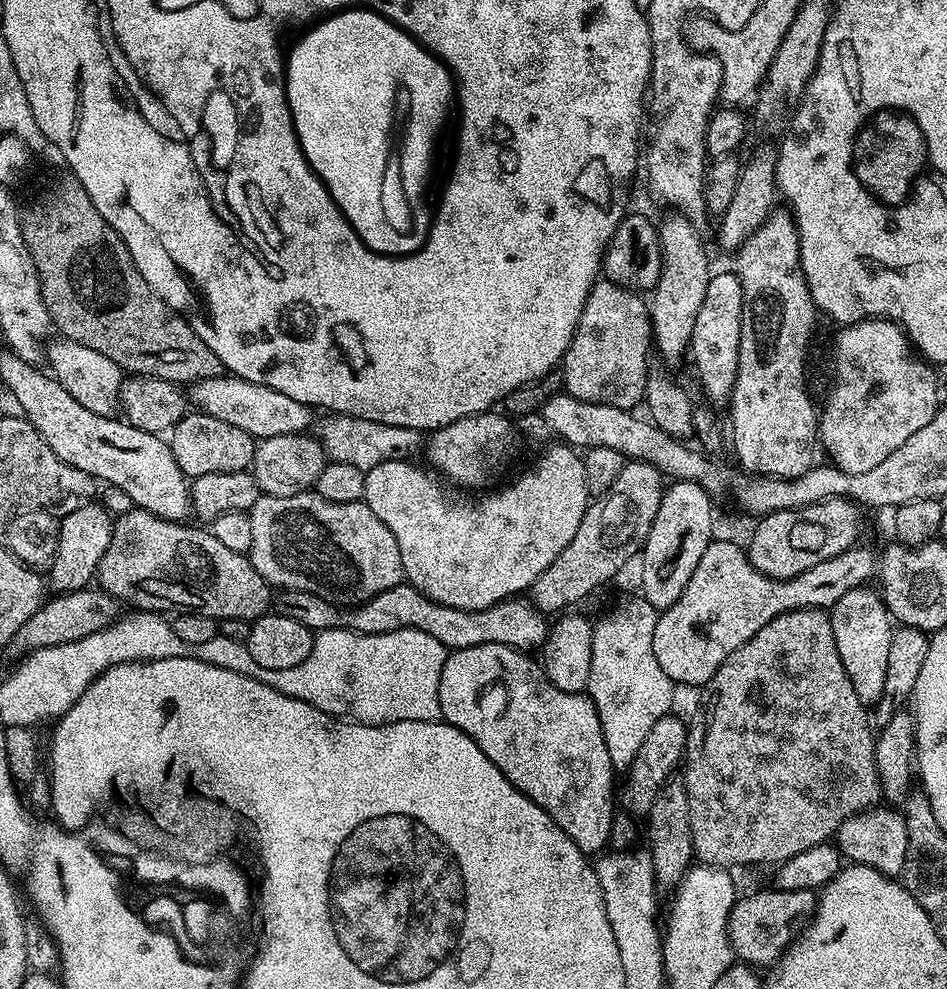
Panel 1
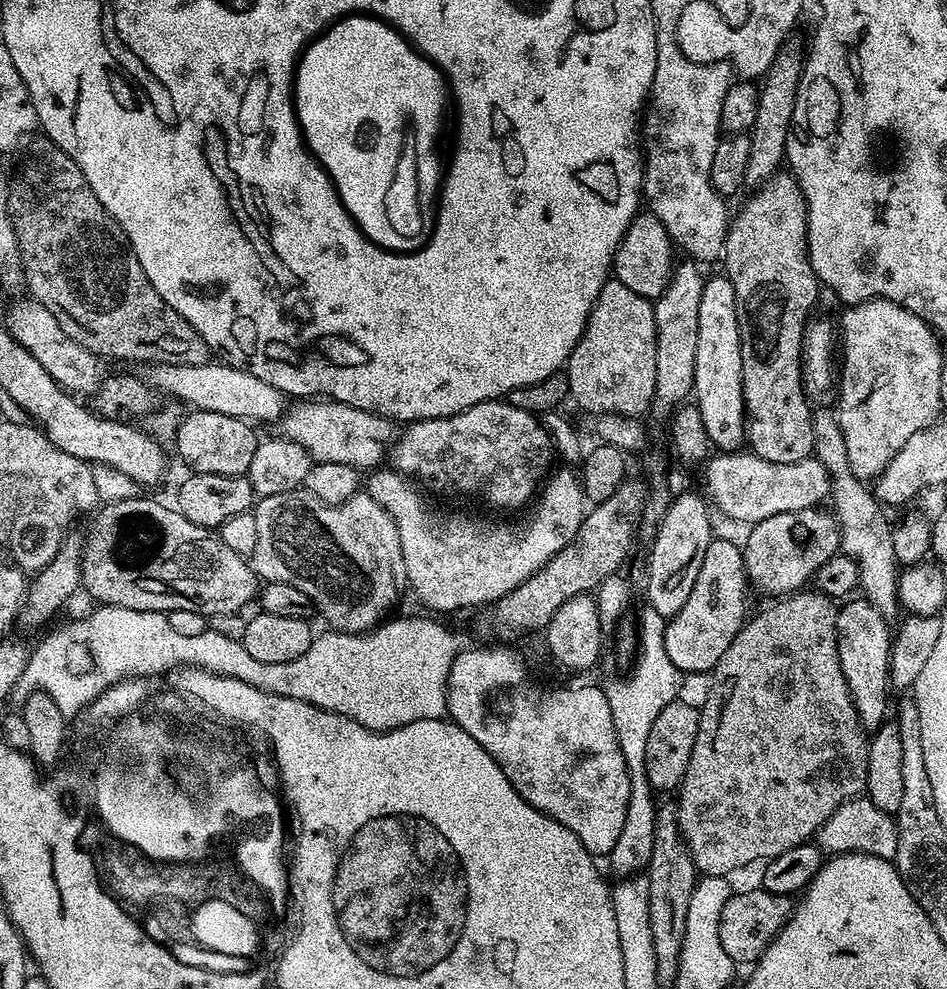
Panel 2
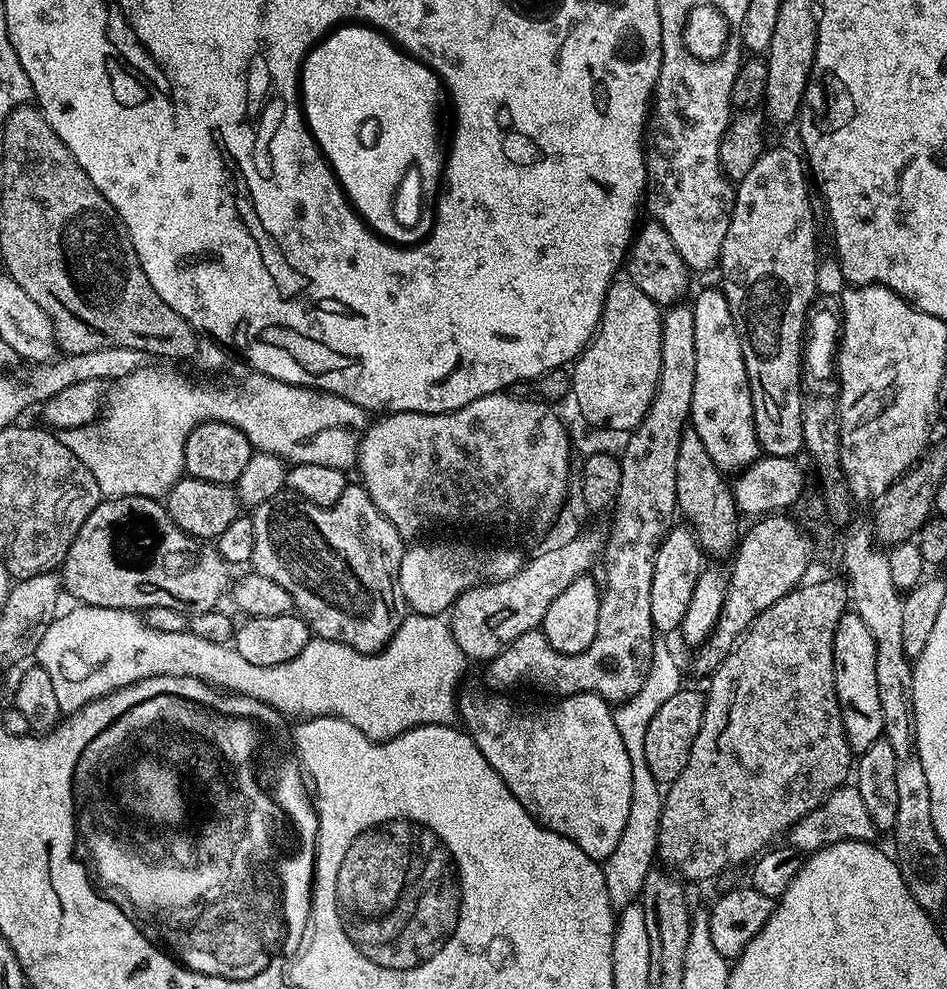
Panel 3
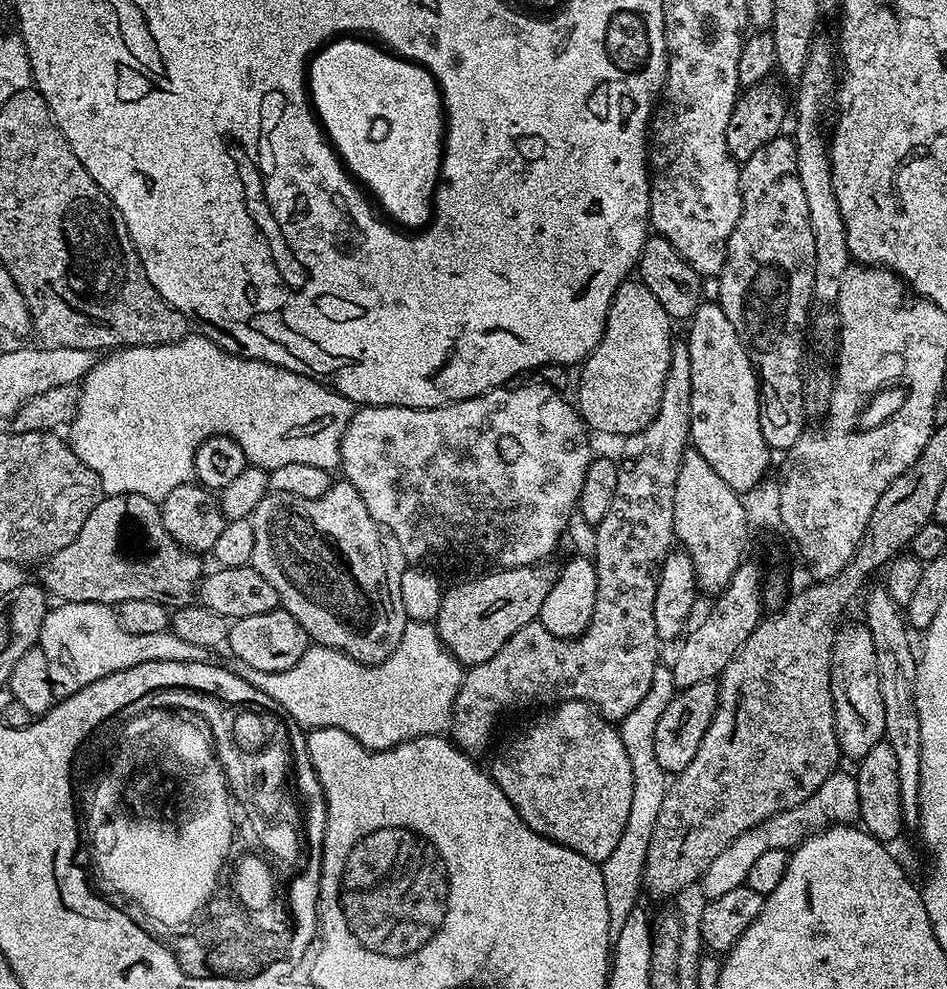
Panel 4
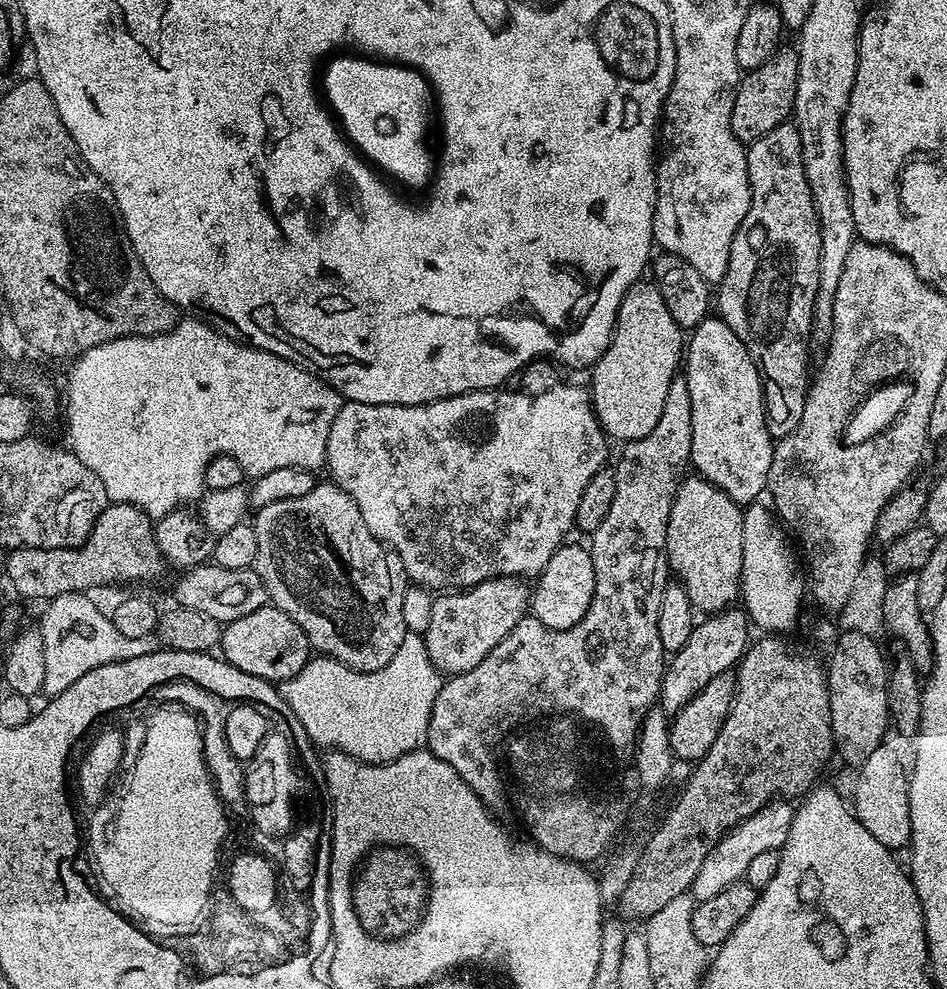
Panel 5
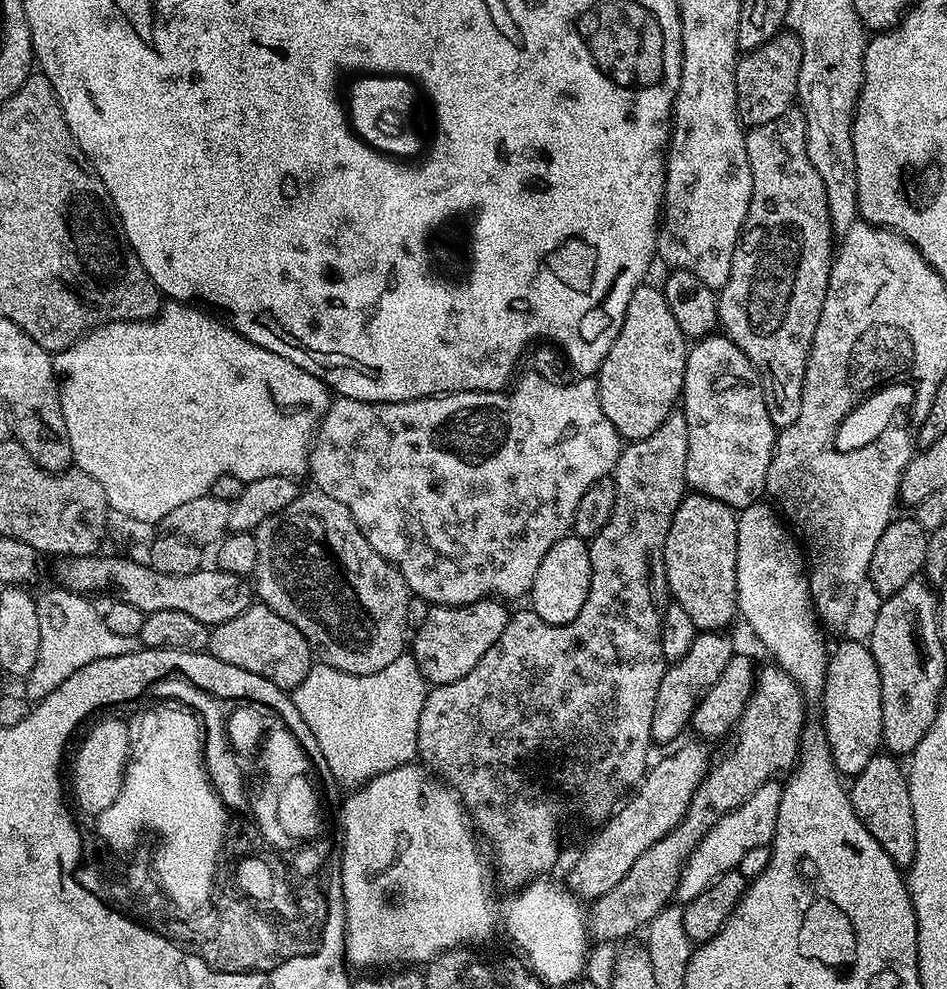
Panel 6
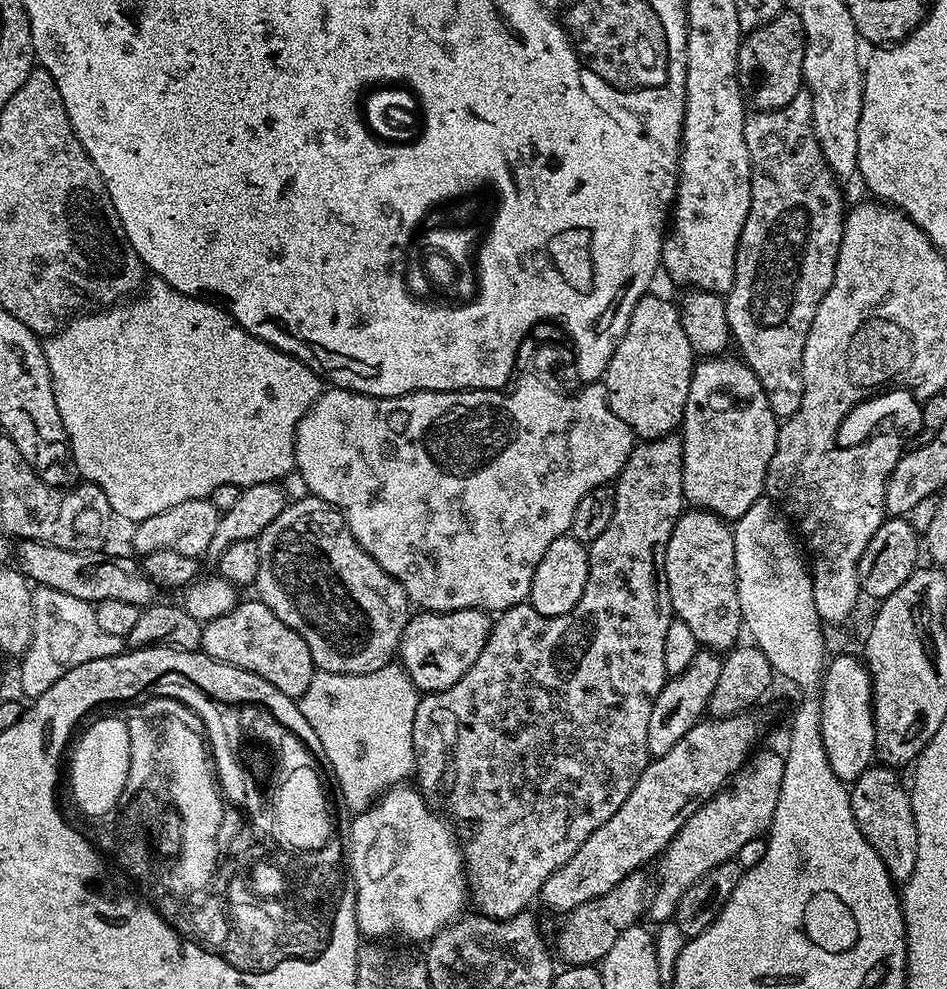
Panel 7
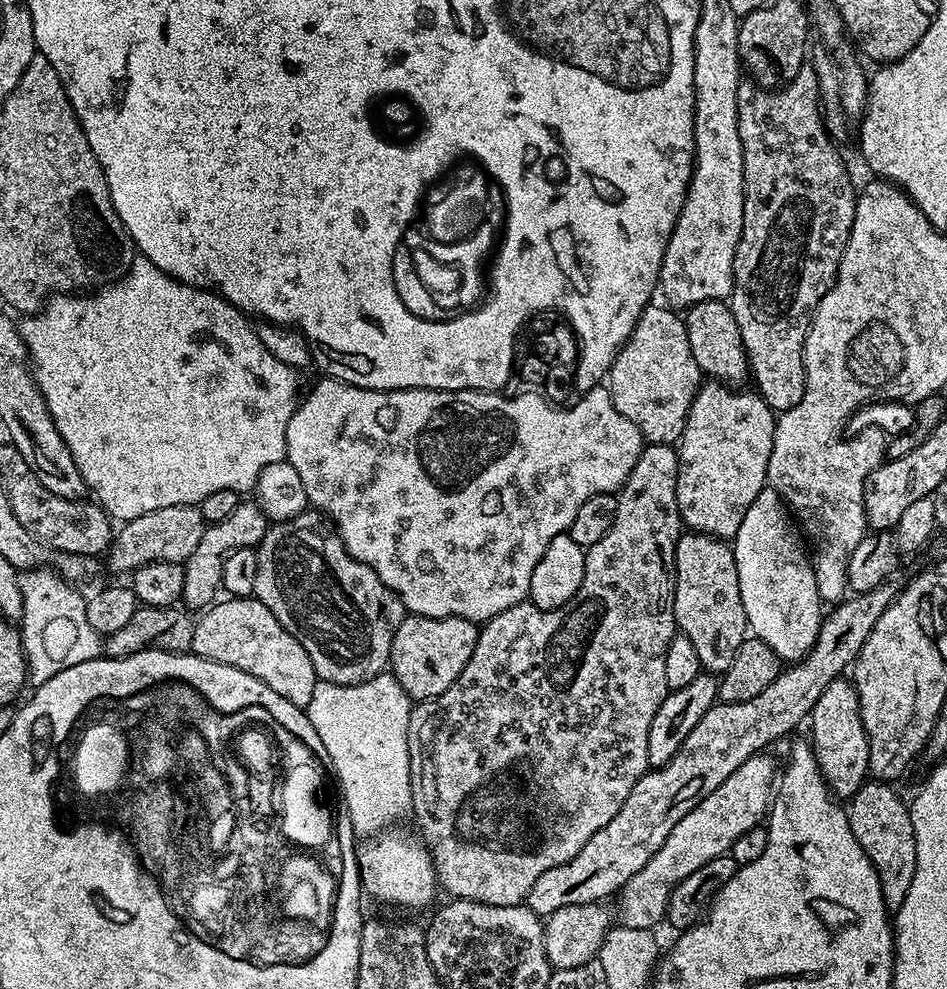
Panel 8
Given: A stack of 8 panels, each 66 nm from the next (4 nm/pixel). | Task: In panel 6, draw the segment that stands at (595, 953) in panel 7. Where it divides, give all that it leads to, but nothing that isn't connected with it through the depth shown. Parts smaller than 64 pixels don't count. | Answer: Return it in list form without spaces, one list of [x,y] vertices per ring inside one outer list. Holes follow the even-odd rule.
[[[769,666],[759,669],[756,687],[735,726],[728,753],[709,767],[678,826],[674,826],[670,834],[658,838],[658,842],[654,842],[654,846],[650,846],[650,850],[646,850],[646,854],[642,854],[642,858],[626,870],[626,878],[622,878],[614,890],[606,890],[606,894],[591,901],[590,936],[593,941],[627,941],[635,937],[632,935],[639,928],[640,931],[647,929],[653,918],[669,906],[690,854],[710,826],[714,826],[714,822],[718,822],[718,818],[725,816],[730,809],[742,806],[742,802],[746,802],[758,786],[767,780],[777,779],[781,775],[779,772],[788,774],[796,767],[800,758],[800,735],[806,719],[804,711],[804,693],[781,668]]]

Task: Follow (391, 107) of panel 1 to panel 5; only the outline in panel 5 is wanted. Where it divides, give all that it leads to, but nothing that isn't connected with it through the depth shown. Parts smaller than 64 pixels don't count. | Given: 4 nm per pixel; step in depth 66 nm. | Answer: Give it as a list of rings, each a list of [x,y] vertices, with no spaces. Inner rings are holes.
[[[340,54],[329,59],[327,64],[328,69],[325,72],[323,69],[322,72],[322,96],[349,141],[356,142],[360,136],[360,100],[396,100],[397,112],[392,112],[389,116],[376,116],[372,120],[370,160],[385,177],[391,178],[397,185],[405,184],[408,188],[423,189],[434,175],[434,152],[428,149],[428,115],[431,112],[433,115],[434,112],[434,93],[428,77],[415,68],[365,58],[360,54]]]

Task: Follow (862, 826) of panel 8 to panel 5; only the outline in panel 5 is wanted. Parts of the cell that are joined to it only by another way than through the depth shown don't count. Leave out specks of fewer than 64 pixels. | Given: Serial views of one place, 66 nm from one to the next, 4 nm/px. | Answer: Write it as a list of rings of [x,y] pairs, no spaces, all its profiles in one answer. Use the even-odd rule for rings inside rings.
[[[885,742],[858,766],[856,785],[852,788],[850,804],[857,818],[882,842],[882,846],[893,850],[907,849],[912,839],[910,826],[910,794],[908,793],[909,773],[906,771],[906,760],[900,757],[896,748]]]

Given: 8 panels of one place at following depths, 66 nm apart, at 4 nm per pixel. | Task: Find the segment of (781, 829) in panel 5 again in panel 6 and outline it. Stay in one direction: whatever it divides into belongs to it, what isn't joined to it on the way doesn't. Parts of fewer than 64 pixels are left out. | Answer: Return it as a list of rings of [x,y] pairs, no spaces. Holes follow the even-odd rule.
[[[779,779],[767,780],[742,806],[732,808],[698,842],[696,849],[690,854],[686,866],[680,875],[680,885],[676,888],[674,897],[677,905],[689,904],[698,894],[702,894],[722,874],[735,872],[740,867],[746,850],[754,850],[754,846],[771,845],[776,833],[778,822],[778,806],[780,805],[780,790],[782,784]]]

